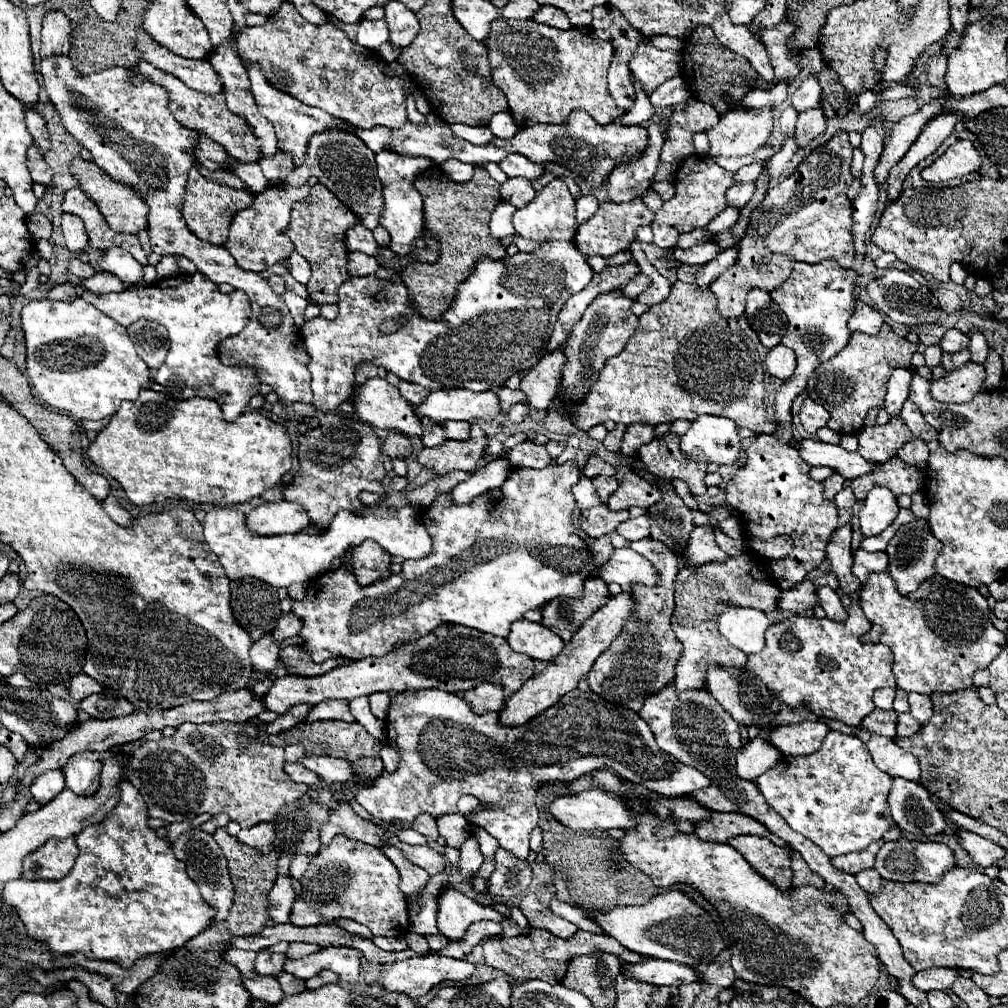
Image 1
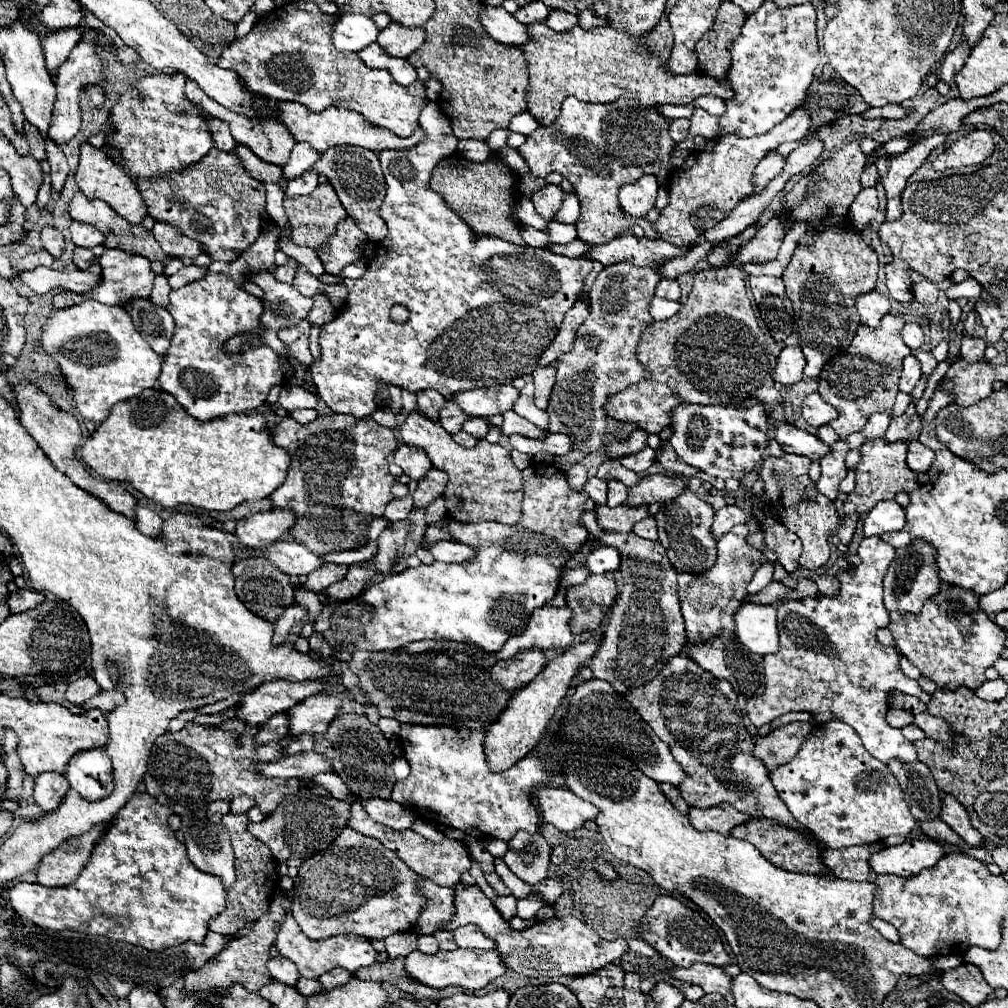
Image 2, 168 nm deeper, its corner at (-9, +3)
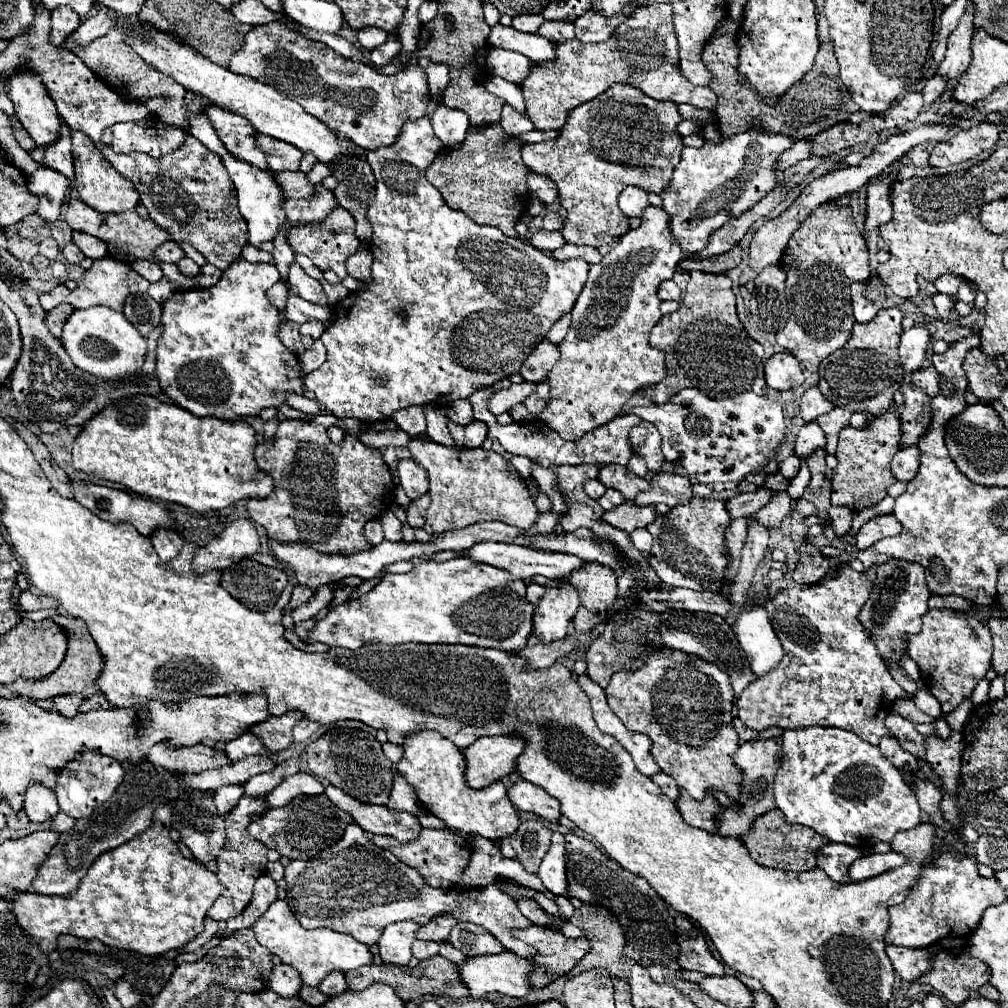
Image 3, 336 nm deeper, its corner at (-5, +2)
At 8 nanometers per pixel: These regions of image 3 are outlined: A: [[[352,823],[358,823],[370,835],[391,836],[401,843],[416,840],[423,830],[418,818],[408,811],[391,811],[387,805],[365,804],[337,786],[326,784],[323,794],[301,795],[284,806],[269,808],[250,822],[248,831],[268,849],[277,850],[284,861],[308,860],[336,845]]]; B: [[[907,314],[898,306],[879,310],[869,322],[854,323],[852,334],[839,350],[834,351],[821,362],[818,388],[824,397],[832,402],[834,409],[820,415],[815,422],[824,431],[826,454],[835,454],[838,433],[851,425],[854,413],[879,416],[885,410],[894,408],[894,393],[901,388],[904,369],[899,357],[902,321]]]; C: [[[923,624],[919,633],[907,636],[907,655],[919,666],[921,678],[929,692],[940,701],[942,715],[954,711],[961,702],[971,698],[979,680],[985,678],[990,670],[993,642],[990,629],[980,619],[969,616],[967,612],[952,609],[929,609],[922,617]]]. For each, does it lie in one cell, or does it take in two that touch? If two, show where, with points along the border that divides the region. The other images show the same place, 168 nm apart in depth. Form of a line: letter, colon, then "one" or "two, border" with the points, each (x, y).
A: two, border (323, 794), (335, 805), (343, 809), (355, 822)
B: one
C: one

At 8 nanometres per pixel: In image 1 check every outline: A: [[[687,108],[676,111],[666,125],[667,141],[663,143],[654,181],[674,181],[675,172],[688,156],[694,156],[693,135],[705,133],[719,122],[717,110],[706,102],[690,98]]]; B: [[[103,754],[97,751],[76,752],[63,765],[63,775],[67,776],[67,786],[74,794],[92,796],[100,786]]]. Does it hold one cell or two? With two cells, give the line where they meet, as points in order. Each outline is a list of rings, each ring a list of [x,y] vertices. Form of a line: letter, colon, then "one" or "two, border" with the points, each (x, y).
A: one
B: one

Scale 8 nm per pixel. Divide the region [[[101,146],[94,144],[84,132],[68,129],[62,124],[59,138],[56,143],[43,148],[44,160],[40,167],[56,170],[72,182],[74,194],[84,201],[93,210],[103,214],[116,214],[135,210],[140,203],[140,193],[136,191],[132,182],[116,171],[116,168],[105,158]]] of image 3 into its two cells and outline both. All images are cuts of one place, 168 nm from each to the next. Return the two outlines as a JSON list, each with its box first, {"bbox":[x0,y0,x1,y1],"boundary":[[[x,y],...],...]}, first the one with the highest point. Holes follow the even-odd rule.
[{"bbox":[39,123,75,182],"boundary":[[[63,123],[57,142],[43,148],[44,160],[39,165],[43,168],[56,170],[72,182],[75,178],[75,170],[70,132],[71,129],[68,129],[66,123]]]},{"bbox":[70,130,140,214],"boundary":[[[71,130],[70,136],[75,170],[75,178],[72,181],[75,196],[88,206],[92,206],[93,210],[103,214],[135,210],[137,204],[140,203],[140,193],[136,191],[130,180],[116,171],[112,163],[105,158],[103,150],[100,154],[101,146],[94,144],[91,138],[78,130]]]}]

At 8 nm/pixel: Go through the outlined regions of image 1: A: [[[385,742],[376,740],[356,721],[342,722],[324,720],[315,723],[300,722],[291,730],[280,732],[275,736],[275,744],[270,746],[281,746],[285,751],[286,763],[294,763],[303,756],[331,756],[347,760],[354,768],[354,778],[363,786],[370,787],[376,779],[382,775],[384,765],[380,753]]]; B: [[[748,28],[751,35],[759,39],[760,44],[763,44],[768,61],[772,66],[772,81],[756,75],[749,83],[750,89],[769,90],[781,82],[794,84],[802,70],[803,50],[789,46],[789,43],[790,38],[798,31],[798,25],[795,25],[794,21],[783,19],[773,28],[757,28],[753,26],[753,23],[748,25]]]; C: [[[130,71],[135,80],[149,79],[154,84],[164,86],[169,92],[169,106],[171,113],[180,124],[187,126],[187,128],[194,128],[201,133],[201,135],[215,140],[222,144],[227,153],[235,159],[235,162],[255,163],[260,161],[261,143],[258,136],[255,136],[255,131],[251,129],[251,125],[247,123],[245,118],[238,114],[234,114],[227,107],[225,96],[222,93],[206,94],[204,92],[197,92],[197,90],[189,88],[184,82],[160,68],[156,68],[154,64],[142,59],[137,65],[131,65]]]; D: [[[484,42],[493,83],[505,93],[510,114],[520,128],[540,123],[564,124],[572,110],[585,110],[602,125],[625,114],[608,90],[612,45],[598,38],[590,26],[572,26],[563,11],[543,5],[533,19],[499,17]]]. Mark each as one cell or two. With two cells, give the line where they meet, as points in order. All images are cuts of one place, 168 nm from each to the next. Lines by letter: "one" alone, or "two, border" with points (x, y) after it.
A: two, border (284, 749), (289, 744), (300, 743), (304, 747), (306, 754)
B: one
C: one
D: two, border (533, 19), (560, 29), (567, 29), (573, 26)

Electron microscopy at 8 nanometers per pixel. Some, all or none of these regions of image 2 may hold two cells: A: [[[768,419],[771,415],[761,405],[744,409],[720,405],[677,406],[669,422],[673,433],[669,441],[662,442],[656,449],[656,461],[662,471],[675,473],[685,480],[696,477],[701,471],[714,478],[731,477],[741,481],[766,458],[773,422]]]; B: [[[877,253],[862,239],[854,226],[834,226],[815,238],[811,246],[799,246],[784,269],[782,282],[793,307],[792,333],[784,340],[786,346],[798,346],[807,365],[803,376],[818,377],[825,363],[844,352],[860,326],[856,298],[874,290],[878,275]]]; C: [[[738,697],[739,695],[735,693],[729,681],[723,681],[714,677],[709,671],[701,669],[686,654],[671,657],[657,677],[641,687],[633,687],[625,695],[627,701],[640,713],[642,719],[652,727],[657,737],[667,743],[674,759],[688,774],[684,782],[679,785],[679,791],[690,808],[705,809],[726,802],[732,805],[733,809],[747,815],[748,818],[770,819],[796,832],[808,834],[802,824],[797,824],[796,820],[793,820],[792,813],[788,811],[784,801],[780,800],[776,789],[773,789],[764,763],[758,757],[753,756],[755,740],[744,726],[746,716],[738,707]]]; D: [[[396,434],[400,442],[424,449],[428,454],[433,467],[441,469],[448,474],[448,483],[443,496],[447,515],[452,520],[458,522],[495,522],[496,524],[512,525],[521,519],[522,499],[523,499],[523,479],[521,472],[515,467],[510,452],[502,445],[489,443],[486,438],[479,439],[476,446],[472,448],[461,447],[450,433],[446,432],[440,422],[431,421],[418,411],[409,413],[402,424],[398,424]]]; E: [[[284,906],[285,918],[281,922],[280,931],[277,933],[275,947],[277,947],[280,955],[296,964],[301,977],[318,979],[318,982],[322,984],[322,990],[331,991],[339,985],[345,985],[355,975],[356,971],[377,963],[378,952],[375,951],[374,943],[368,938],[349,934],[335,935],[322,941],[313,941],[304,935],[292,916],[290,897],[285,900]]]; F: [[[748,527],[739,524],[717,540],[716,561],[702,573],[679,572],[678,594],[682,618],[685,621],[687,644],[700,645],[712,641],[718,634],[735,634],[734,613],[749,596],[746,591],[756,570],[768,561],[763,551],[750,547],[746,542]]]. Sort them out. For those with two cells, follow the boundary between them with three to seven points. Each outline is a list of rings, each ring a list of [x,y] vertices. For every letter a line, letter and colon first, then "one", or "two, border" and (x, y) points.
A: two, border (669, 441), (669, 444), (680, 459), (696, 466), (700, 470)
B: one
C: one
D: one
E: two, border (354, 974), (344, 968), (335, 967), (317, 978)
F: one

